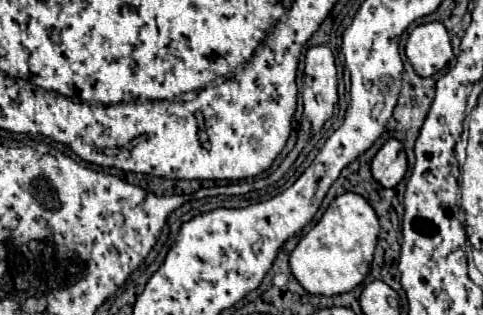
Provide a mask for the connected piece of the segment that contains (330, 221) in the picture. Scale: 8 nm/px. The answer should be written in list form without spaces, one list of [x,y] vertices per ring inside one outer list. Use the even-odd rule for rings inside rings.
[[[354,192],[336,196],[324,216],[300,238],[290,254],[290,268],[294,278],[310,294],[336,296],[350,292],[362,284],[374,256],[380,222],[366,198]]]

